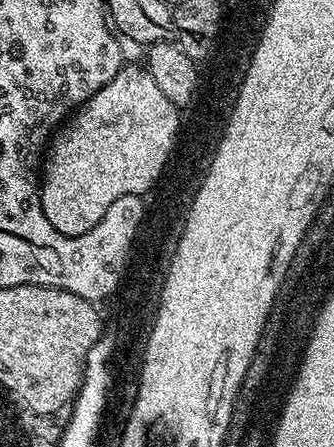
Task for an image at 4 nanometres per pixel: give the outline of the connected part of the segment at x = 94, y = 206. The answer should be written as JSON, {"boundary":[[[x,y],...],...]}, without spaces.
{"boundary":[[[121,64],[120,69],[114,75],[114,79],[110,79],[110,83],[106,83],[89,101],[84,102],[79,109],[75,110],[63,122],[59,132],[51,138],[50,148],[47,150],[46,160],[42,165],[42,184],[40,186],[42,211],[46,215],[46,219],[50,219],[50,227],[54,227],[67,237],[82,237],[91,234],[99,226],[102,215],[106,215],[106,211],[110,211],[110,207],[114,203],[118,203],[118,199],[122,199],[126,195],[138,197],[147,194],[147,189],[163,175],[164,168],[168,165],[168,156],[171,155],[172,148],[176,145],[176,132],[180,129],[180,113],[181,110],[178,106],[170,103],[170,99],[166,99],[166,95],[162,95],[162,90],[159,89],[158,83],[154,83],[154,79],[149,75],[147,68],[143,64]]]}

